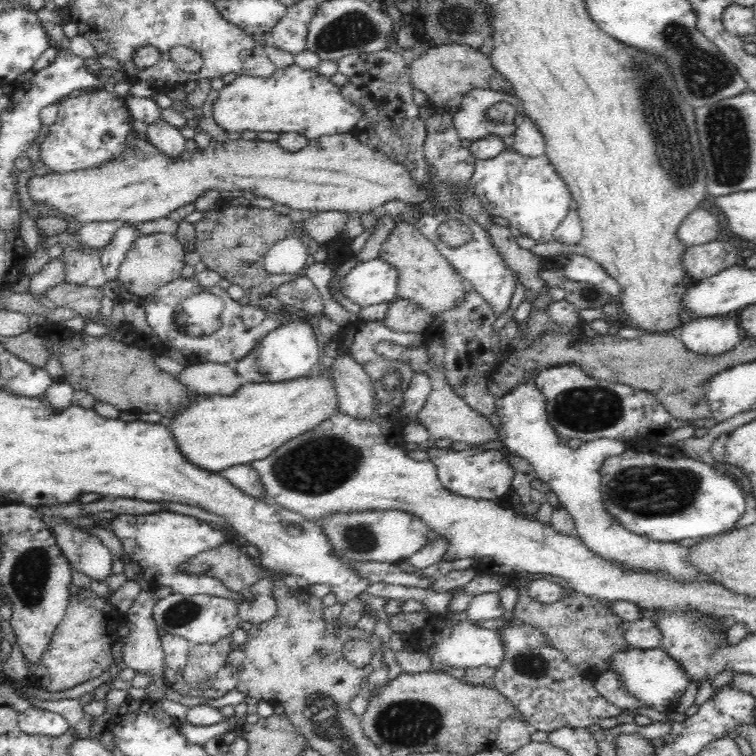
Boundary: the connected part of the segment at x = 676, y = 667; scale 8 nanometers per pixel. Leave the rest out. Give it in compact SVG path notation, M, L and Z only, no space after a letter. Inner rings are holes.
M662 647L648 650L617 650L610 659L612 662L609 668L619 674L619 680L626 692L660 712L673 711L690 684L690 677L682 669L682 665L674 660L674 657L670 657Z

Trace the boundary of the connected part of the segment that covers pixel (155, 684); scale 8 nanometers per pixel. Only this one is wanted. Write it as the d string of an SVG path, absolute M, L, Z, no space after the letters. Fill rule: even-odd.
M144 588L136 600L132 602L132 606L125 615L128 621L130 634L124 639L126 643L122 644L121 667L128 667L138 672L150 673L153 677L148 688L145 688L149 700L161 700L166 698L166 691L171 685L164 678L163 668L165 667L164 651L161 643L161 636L158 634L158 625L152 617L152 608L156 604L156 600L152 597L151 588Z

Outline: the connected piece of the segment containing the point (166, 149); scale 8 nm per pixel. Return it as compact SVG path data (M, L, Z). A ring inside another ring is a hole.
M162 117L147 124L147 133L144 136L168 157L176 157L177 159L177 156L185 151L185 138L180 133L180 129L168 123Z

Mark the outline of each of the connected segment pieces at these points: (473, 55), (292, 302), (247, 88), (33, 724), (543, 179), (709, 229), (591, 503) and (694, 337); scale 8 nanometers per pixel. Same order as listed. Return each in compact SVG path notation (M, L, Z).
M447 42L436 47L430 46L424 53L417 54L409 69L413 87L426 94L428 104L434 104L436 109L442 108L450 115L460 110L462 96L474 88L514 95L514 85L494 68L490 55L468 45Z
M296 276L294 280L285 282L274 295L283 306L294 306L313 316L323 315L324 300L312 281L305 276Z
M296 63L286 68L276 69L268 78L256 76L237 76L233 82L219 90L219 96L214 100L214 120L227 132L277 132L279 135L287 132L296 132L304 135L308 140L317 139L326 135L341 135L350 133L354 126L362 120L365 111L362 106L347 102L342 95L340 86L333 84L330 77L320 75L317 69L303 69Z
M34 707L18 713L18 726L24 734L40 736L60 736L71 728L62 715Z
M506 147L495 157L476 159L468 186L492 217L506 218L516 231L538 243L552 241L554 230L565 219L572 204L570 191L548 155L526 157L512 147Z
M706 208L693 210L678 226L678 239L687 247L706 244L718 238L720 234L720 220Z
M534 373L534 378L530 378L530 380L526 380L524 384L520 384L520 386L516 386L516 388L510 389L504 396L501 396L500 398L495 399L495 413L500 417L501 425L499 427L499 438L498 440L504 443L504 446L510 451L511 455L514 456L520 456L522 458L525 458L528 463L532 464L534 466L534 471L536 471L537 476L539 477L542 482L546 482L548 486L550 486L550 490L553 490L556 493L556 496L558 497L559 504L566 508L568 512L572 515L572 518L575 522L575 530L574 534L578 535L580 537L580 541L590 549L590 551L596 553L596 555L610 561L614 561L614 563L622 563L624 567L627 569L642 569L644 571L654 571L654 573L657 573L658 571L666 572L668 575L670 575L673 580L676 580L677 582L683 582L683 584L686 584L686 582L694 582L694 580L701 580L701 582L711 582L712 581L706 581L706 577L699 572L699 570L689 561L689 548L684 547L682 545L678 545L677 541L668 541L668 542L656 542L654 540L650 540L648 537L640 536L638 534L634 534L632 531L628 530L627 528L624 528L620 521L617 521L614 519L608 511L606 511L606 507L604 506L604 501L602 501L601 497L601 476L600 476L600 468L602 464L604 464L605 460L608 460L608 458L612 456L619 456L620 454L623 454L629 447L627 446L626 441L620 441L620 440L613 440L613 439L597 439L594 441L588 441L584 445L584 448L580 451L575 451L570 448L570 446L566 444L560 443L560 436L554 431L554 427L550 425L550 421L548 421L548 411L546 411L546 397L542 395L542 391L538 389L538 386L535 384L535 378L538 373Z
M728 316L688 319L676 334L691 352L695 354L718 355L734 350L744 338L738 322Z

